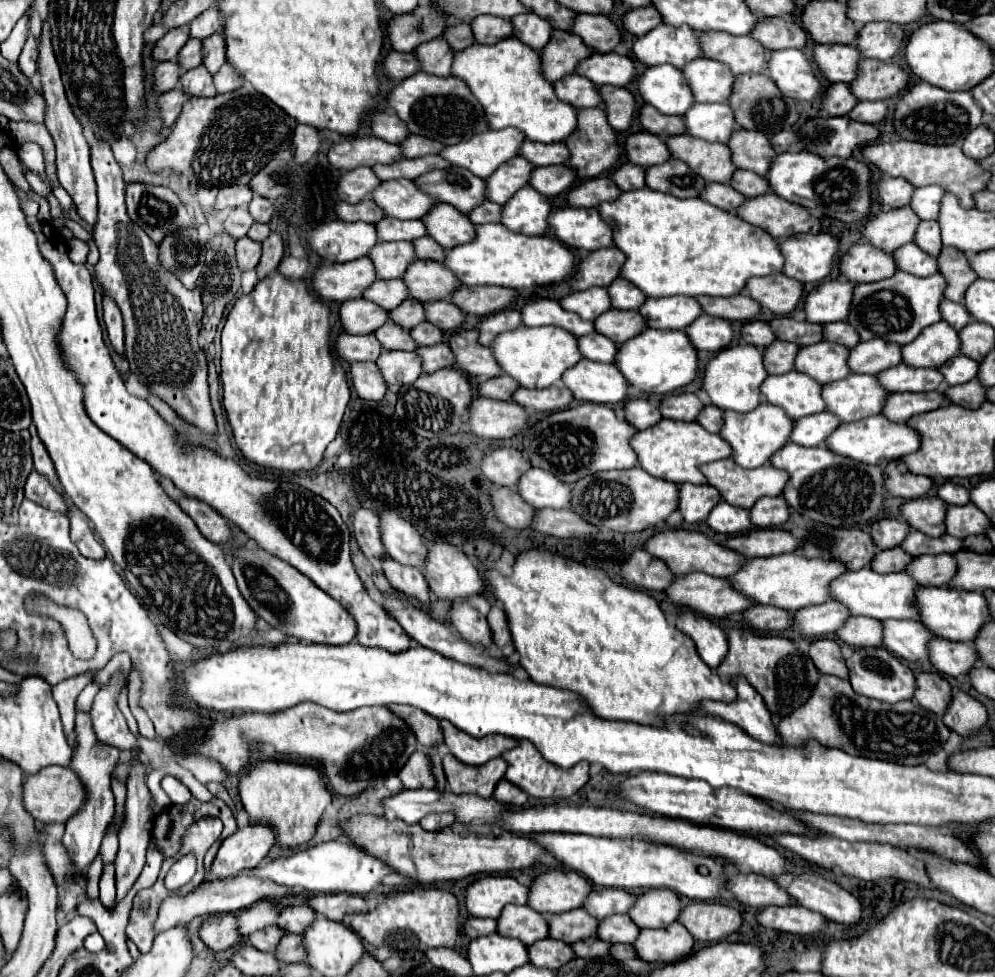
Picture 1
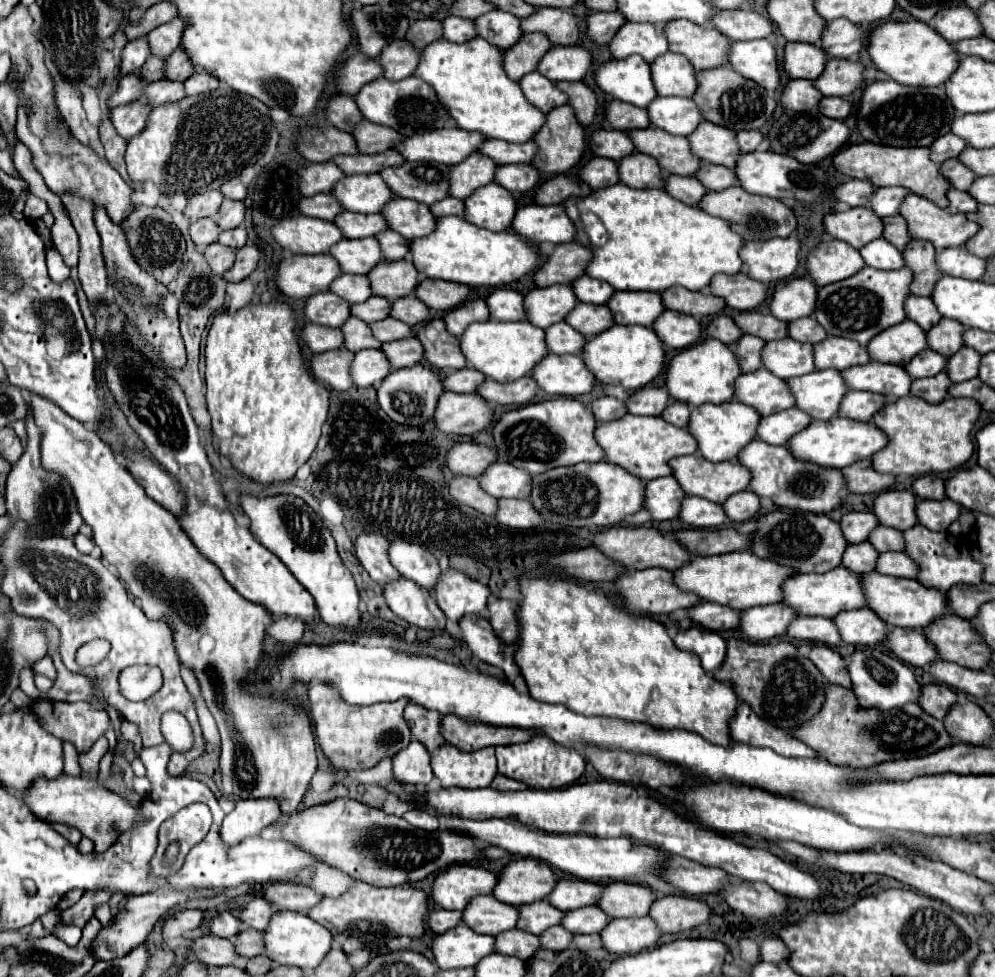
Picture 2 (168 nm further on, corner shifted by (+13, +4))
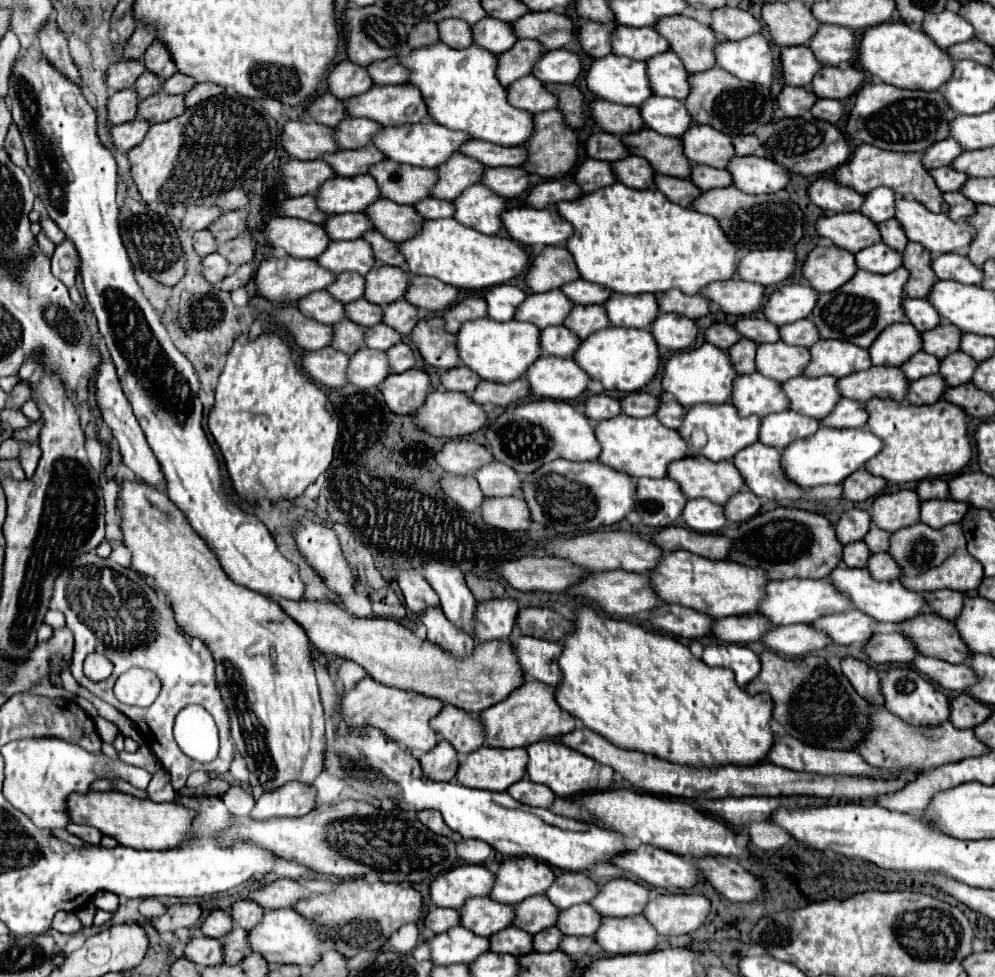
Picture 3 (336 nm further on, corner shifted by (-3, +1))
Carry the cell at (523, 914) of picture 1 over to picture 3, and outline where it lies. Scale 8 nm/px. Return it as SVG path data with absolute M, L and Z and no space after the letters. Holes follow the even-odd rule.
M468 899L460 909L460 925L468 927L476 935L488 937L514 923L516 911L512 905L498 903L494 899Z

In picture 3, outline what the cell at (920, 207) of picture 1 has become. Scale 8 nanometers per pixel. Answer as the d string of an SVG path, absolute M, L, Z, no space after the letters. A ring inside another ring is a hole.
M878 187L866 195L864 207L860 213L870 217L874 223L882 223L894 217L896 209L896 193L890 187Z

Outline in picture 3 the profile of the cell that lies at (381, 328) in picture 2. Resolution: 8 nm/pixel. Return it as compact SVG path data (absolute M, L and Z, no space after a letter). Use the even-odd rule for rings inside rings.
M378 323L376 327L366 329L366 347L386 351L400 341L402 341L402 335L398 331L394 331L392 327L386 327L384 323Z

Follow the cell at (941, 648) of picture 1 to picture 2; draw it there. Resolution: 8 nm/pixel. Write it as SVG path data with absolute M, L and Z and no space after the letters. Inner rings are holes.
M890 628L888 640L884 640L886 648L898 656L902 662L910 666L928 666L938 658L934 646L924 638L920 630L908 628Z

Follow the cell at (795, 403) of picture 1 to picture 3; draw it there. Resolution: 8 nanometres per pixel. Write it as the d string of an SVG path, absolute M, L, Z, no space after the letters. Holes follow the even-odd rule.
M760 373L740 375L736 379L732 403L738 407L740 415L760 415L780 413L790 407L790 399L784 395L782 383L768 379Z

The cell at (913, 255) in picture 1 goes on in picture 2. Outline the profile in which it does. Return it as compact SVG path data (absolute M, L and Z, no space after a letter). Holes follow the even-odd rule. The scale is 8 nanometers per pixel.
M882 238L872 240L864 248L860 248L860 256L862 256L866 266L878 268L878 270L894 270L894 268L904 266L902 254Z

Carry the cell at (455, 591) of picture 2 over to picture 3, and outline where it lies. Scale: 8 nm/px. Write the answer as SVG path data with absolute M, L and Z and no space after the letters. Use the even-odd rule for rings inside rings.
M512 597L478 601L474 611L474 641L506 639L516 623L518 603Z

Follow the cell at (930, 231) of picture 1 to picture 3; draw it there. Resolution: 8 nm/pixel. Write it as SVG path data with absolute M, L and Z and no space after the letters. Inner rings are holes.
M888 219L884 223L878 223L878 227L880 227L880 233L882 233L882 241L888 247L892 247L896 251L904 251L906 249L908 237L906 237L902 225L896 219Z

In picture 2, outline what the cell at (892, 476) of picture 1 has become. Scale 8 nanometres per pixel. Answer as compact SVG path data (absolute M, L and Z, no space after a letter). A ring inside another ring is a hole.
M860 460L844 468L842 474L846 480L848 492L854 492L854 494L872 494L872 492L878 494L878 492L888 490L894 484L894 476L876 472L870 460Z

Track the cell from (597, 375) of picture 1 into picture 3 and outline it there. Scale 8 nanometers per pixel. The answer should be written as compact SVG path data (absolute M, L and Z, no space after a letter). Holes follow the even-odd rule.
M542 355L528 369L528 381L536 397L572 401L586 391L590 377L572 357Z

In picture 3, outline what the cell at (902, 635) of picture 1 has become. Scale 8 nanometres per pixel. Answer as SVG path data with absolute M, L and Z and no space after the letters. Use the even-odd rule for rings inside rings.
M858 609L846 611L844 615L828 615L812 623L816 629L826 631L834 643L840 645L866 645L874 635L874 619Z

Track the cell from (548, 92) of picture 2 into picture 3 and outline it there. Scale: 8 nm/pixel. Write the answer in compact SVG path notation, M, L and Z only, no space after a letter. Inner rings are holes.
M528 75L512 83L508 87L508 101L512 101L514 107L526 109L530 113L550 111L550 109L556 109L558 105L558 97L552 95L546 89L546 85L534 75Z

